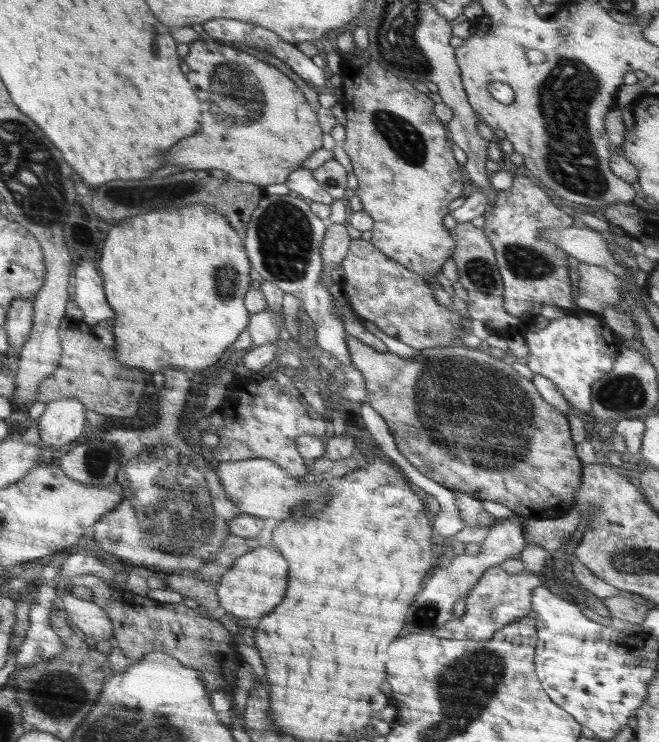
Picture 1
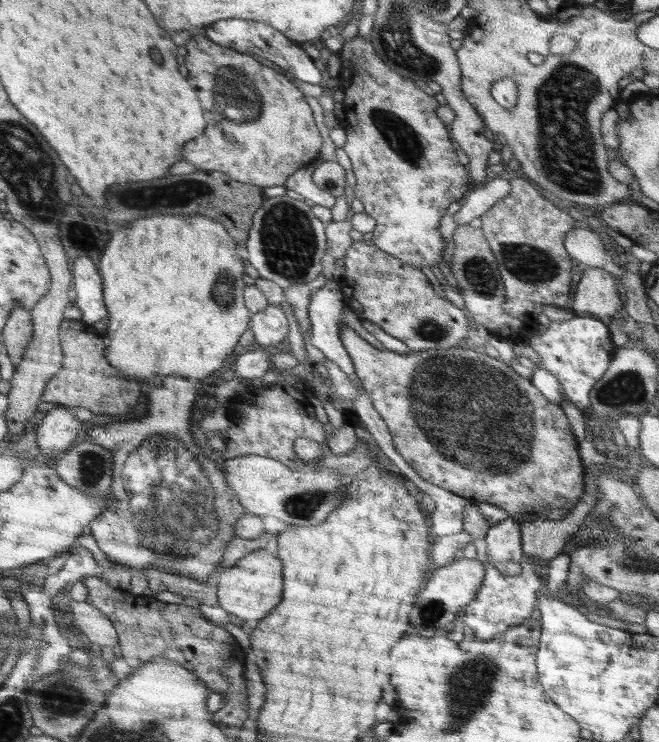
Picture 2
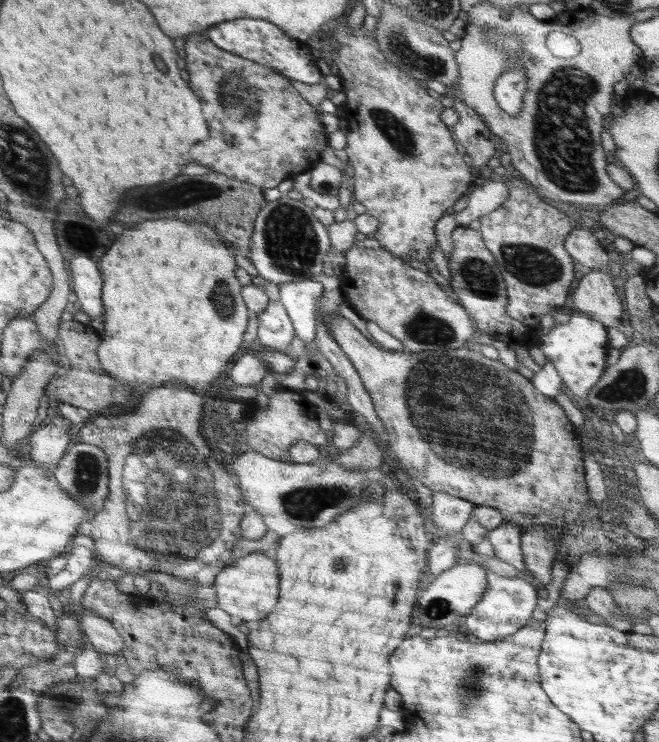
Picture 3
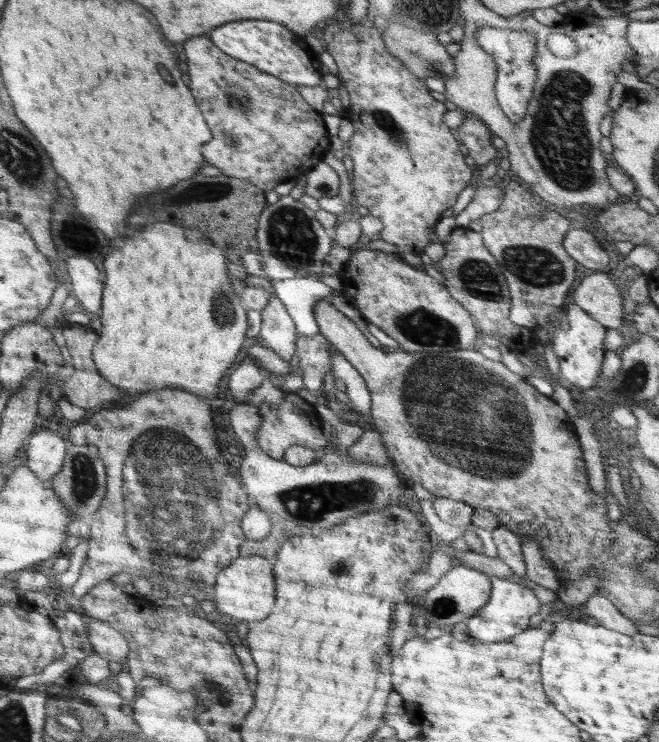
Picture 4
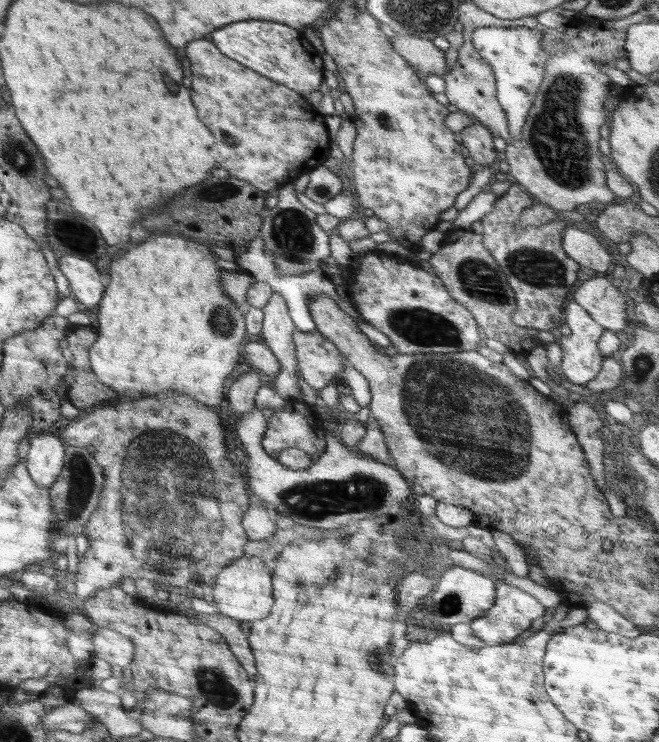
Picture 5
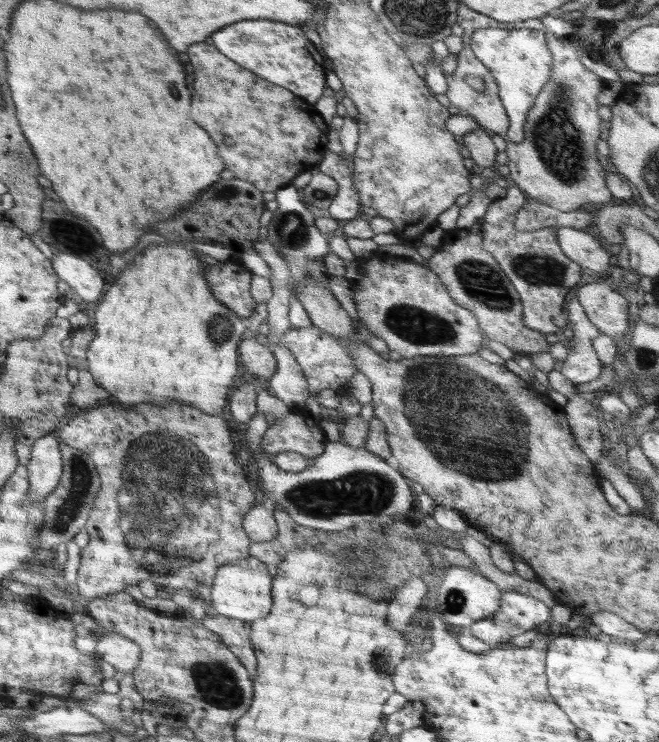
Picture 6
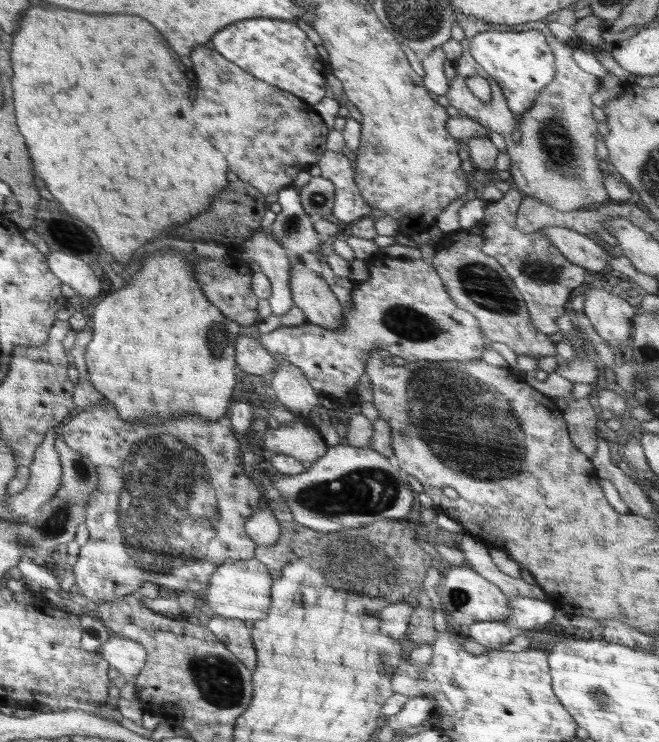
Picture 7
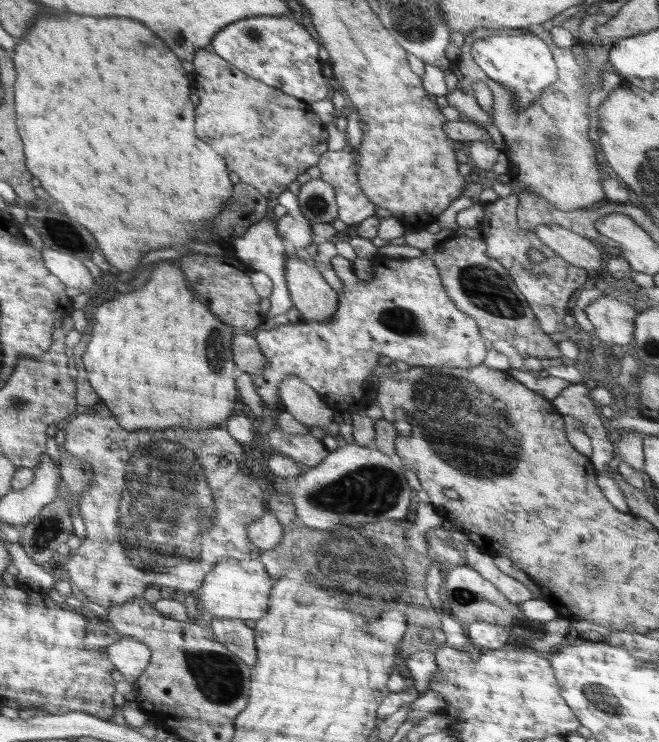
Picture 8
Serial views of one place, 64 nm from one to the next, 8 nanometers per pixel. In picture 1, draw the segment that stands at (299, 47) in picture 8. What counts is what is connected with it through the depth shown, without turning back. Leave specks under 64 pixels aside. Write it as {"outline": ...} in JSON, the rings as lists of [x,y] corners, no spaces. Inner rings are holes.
{"outline":[[[208,20],[204,24],[204,33],[212,39],[231,44],[232,47],[242,48],[242,50],[252,50],[255,54],[257,54],[256,50],[259,50],[259,48],[264,49],[276,56],[276,58],[279,58],[304,81],[313,83],[316,87],[319,86],[322,88],[329,77],[325,69],[313,63],[309,56],[306,56],[296,48],[296,45],[286,42],[286,40],[280,40],[280,36],[276,36],[268,28],[262,28],[262,26],[256,26],[256,24],[244,24],[244,22],[238,22],[238,20]]]}

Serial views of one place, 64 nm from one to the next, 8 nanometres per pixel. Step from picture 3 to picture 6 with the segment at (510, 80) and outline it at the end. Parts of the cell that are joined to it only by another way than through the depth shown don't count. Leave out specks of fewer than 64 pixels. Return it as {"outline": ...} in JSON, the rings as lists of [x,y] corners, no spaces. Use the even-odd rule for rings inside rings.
{"outline":[[[476,29],[472,33],[470,47],[474,56],[492,73],[496,81],[497,96],[502,100],[510,119],[507,142],[519,143],[524,140],[523,126],[527,112],[552,74],[553,58],[546,45],[546,36],[538,29]]]}

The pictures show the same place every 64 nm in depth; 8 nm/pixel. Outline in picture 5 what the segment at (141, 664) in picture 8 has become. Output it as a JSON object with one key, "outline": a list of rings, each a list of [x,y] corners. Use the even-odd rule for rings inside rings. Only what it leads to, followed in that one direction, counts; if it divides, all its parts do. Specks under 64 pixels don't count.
{"outline":[[[95,626],[94,629],[94,635],[92,636],[94,656],[105,660],[110,665],[119,666],[122,670],[129,668],[134,655],[132,640],[104,627]]]}

